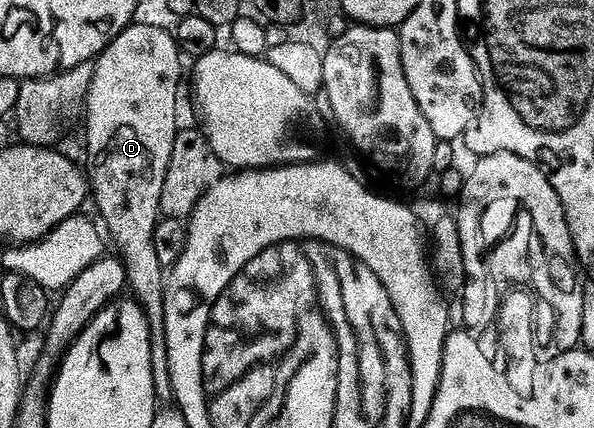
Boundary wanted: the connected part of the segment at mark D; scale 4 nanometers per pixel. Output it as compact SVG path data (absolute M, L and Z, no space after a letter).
M132 24L129 26L128 29L124 29L113 42L102 51L101 56L97 58L95 64L93 65L94 69L94 77L91 79L90 91L86 97L86 113L85 113L85 127L87 130L87 138L89 137L89 153L93 156L93 165L94 169L91 170L91 193L92 196L96 199L97 196L97 209L101 212L101 217L105 220L105 225L109 228L108 236L111 238L113 236L113 241L117 244L116 252L120 254L123 258L125 263L125 275L127 278L127 285L128 288L131 290L133 289L132 296L135 298L138 305L141 306L142 309L145 311L145 318L149 321L149 330L151 331L151 371L153 372L153 382L155 383L155 395L157 396L157 404L161 407L169 407L174 404L175 398L173 395L173 384L171 383L171 359L167 355L167 331L165 330L165 295L167 292L167 269L160 265L159 258L155 255L155 231L159 221L162 220L161 215L161 196L163 195L163 179L167 179L167 167L171 163L171 151L175 148L175 139L177 138L177 134L179 132L179 124L177 125L177 96L181 93L181 61L183 61L183 54L181 52L181 48L177 43L177 38L174 36L172 32L168 29L160 29L159 27L149 27L149 26L141 26L139 24Z

